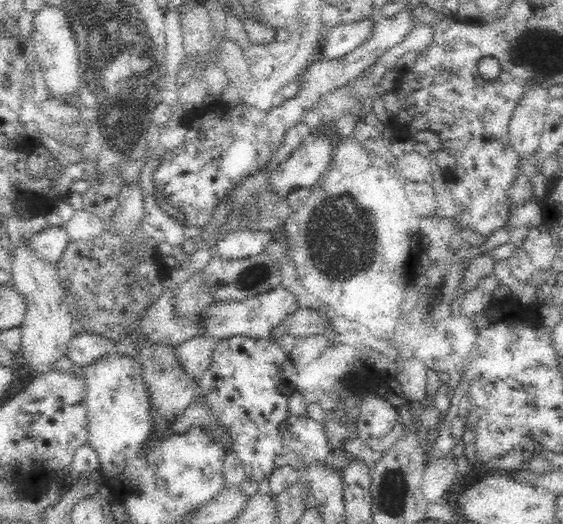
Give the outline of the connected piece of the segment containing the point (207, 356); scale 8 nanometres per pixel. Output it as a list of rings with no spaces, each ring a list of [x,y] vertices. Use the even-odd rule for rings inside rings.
[[[198,335],[181,342],[174,353],[180,361],[180,365],[191,379],[195,381],[202,377],[211,362],[211,354],[216,346],[217,340],[208,335]]]

